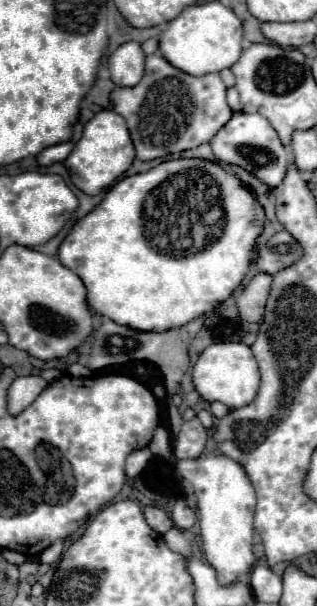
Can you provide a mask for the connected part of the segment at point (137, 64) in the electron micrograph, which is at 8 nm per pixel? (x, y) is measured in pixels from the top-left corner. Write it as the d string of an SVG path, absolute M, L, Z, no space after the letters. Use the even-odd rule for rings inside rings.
M125 43L115 49L109 57L109 71L111 81L117 87L135 87L143 77L143 63L145 55L139 43Z

